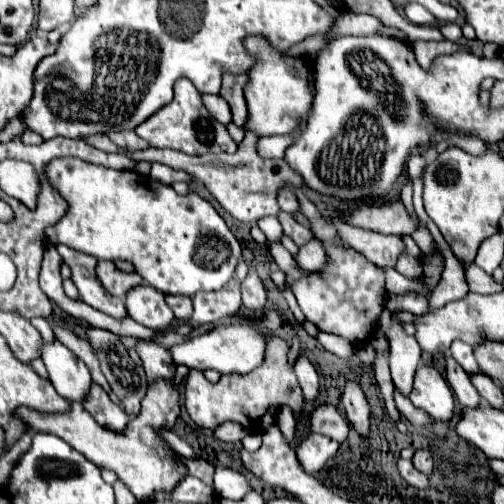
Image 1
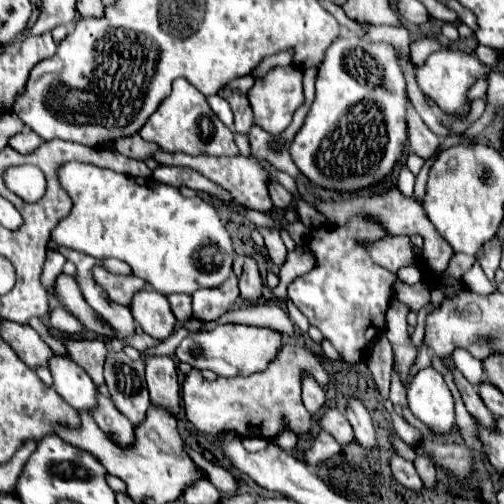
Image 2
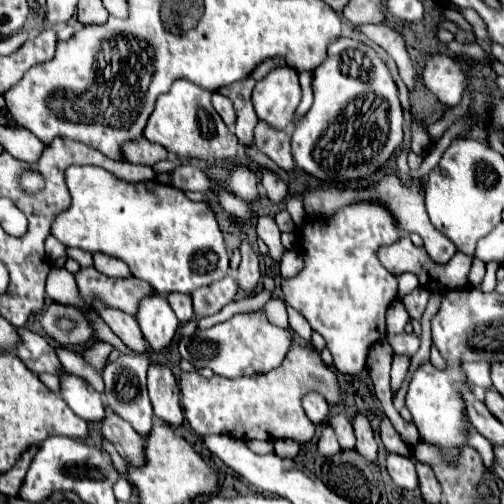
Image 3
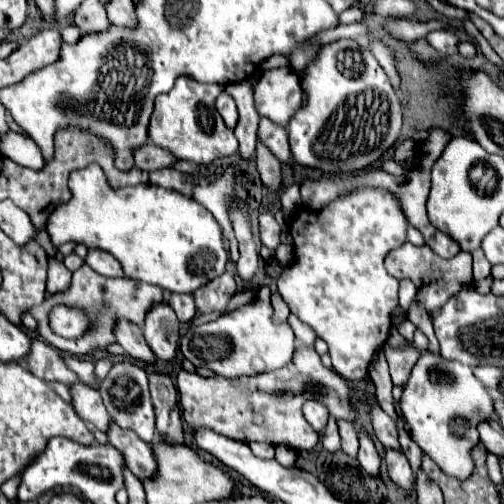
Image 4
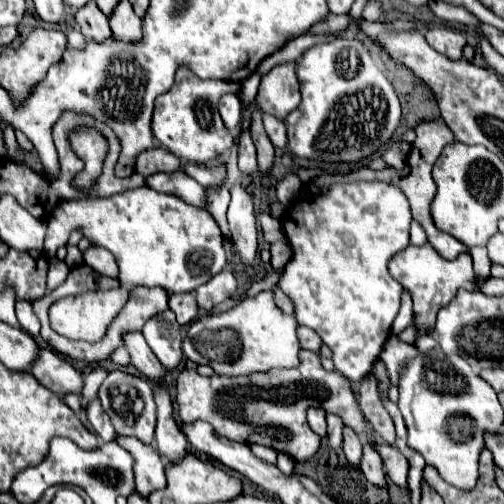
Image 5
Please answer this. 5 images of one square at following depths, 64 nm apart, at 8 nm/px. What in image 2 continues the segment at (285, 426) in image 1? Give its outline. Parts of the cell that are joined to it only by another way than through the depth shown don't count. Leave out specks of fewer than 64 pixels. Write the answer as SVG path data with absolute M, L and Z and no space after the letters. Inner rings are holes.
M285 427L276 437L277 444L288 452L291 452L296 446L298 436L288 427Z

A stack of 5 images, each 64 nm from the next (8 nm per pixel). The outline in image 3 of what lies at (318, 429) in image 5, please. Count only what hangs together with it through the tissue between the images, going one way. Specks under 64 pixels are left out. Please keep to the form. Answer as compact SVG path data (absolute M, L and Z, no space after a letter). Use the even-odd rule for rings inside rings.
M312 390L312 392L304 394L302 406L304 406L304 412L308 414L308 418L314 424L320 424L320 422L324 422L328 418L328 402L320 392Z

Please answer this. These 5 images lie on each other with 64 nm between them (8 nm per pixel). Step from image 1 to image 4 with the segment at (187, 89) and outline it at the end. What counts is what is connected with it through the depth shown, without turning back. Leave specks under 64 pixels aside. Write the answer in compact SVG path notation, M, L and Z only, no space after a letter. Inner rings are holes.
M180 76L170 92L156 98L156 106L148 126L148 138L156 146L170 150L178 160L196 164L210 164L218 158L236 154L238 140L214 108L214 100L222 92L222 88L224 86L220 84L200 84L188 76Z

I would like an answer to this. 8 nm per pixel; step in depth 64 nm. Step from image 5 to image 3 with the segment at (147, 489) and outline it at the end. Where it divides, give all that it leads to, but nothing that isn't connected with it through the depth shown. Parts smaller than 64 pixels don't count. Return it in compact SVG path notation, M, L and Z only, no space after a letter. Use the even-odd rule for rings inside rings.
M106 408L106 414L100 420L100 430L102 430L104 438L116 446L116 450L120 452L120 456L126 462L136 464L136 466L144 462L142 436L128 422L124 422L120 416L116 416L116 412L112 412L110 408Z

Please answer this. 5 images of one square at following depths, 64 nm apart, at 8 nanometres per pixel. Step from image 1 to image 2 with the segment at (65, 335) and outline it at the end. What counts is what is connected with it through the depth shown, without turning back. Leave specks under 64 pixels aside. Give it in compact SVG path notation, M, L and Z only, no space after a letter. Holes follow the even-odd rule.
M62 336L62 342L70 358L76 360L88 372L95 386L103 385L105 383L103 369L106 346L100 340L84 340L84 338L80 340L80 338L68 338L68 336Z

